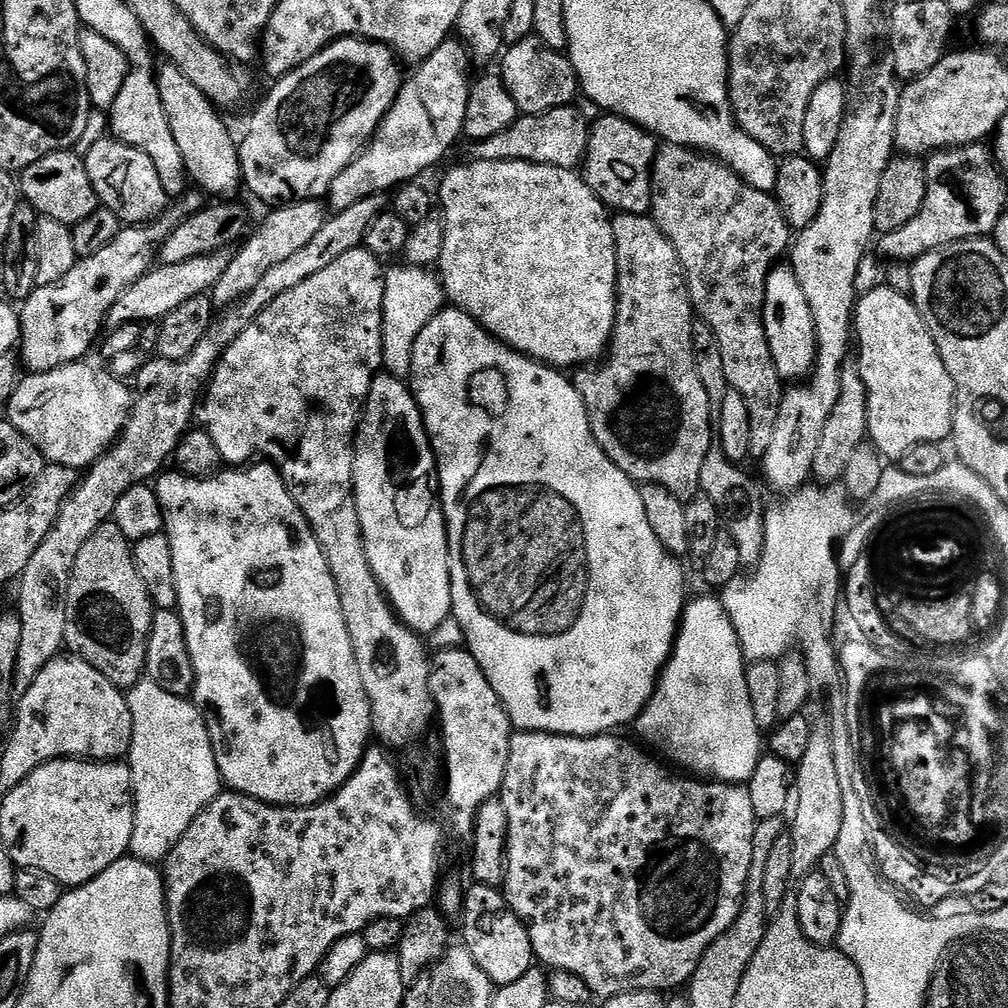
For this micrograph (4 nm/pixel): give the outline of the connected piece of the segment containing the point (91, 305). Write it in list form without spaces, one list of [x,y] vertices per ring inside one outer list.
[[[188,190],[155,222],[139,226],[121,227],[120,232],[114,238],[114,242],[110,242],[110,246],[102,246],[102,250],[98,250],[98,254],[93,256],[79,257],[73,269],[64,278],[54,282],[53,285],[35,288],[18,308],[20,317],[18,356],[23,367],[29,373],[35,374],[58,370],[67,364],[81,363],[87,357],[84,355],[91,350],[92,343],[96,340],[96,335],[98,335],[97,340],[101,335],[100,327],[102,329],[105,327],[110,306],[114,306],[114,302],[118,302],[118,298],[127,288],[134,286],[134,282],[138,282],[138,278],[145,276],[154,267],[165,238],[180,225],[180,221],[194,215],[195,212],[202,211],[204,207],[206,207],[205,193],[199,190]]]

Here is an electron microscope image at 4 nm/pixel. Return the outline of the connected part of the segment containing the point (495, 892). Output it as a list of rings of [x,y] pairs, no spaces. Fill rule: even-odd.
[[[473,883],[464,893],[464,939],[462,944],[468,949],[478,964],[496,986],[518,982],[534,966],[532,943],[526,926],[512,913],[507,895],[501,889],[485,884]]]

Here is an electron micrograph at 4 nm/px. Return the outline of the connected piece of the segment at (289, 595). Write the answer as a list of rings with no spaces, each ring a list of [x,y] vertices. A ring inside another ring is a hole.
[[[271,462],[228,466],[214,476],[203,478],[185,476],[179,470],[171,471],[165,471],[155,481],[154,487],[158,502],[164,511],[163,533],[170,542],[170,554],[174,554],[175,611],[180,613],[190,662],[194,666],[190,696],[208,727],[220,779],[231,791],[240,792],[264,804],[274,804],[282,808],[308,808],[312,804],[321,804],[356,773],[370,747],[368,736],[370,740],[373,735],[372,711],[366,686],[362,686],[362,674],[358,674],[358,662],[354,658],[350,630],[346,630],[346,618],[342,614],[338,586],[330,574],[330,566],[326,562],[322,546],[312,533],[312,527],[309,526],[302,510],[294,502],[286,482],[280,477],[280,471]]]

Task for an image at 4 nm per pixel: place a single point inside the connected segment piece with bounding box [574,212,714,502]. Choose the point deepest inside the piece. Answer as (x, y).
(647, 408)

